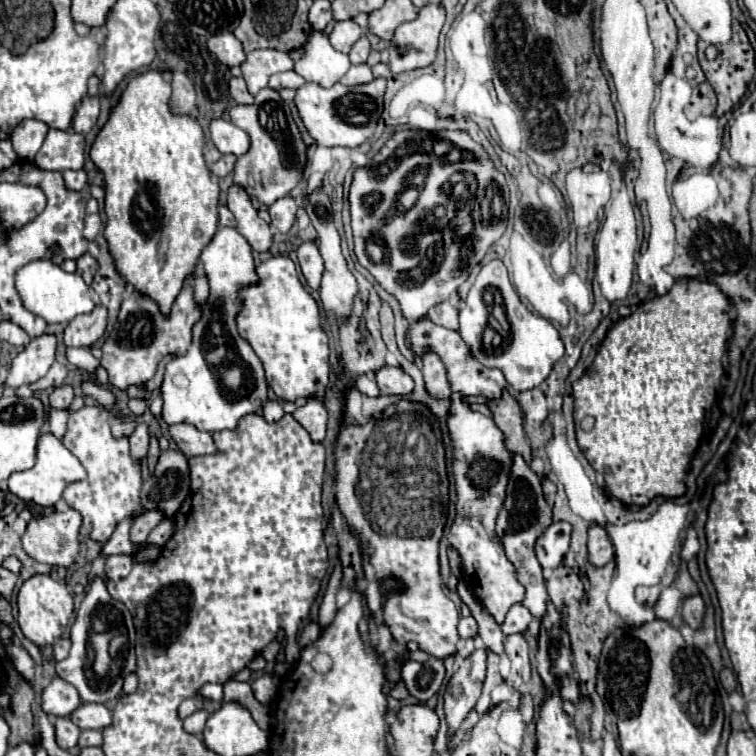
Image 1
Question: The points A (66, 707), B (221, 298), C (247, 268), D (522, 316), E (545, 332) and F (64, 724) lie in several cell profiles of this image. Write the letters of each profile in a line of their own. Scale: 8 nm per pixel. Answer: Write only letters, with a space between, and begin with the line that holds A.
A
B C
D E
F

